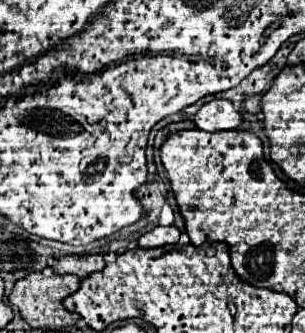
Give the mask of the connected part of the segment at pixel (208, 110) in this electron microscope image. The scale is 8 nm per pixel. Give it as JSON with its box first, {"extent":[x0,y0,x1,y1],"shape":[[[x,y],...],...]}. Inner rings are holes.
{"extent":[194,100,242,132],"shape":[[[212,100],[196,112],[194,124],[198,130],[204,132],[236,130],[242,124],[242,114],[236,112],[232,102],[228,100]]]}

